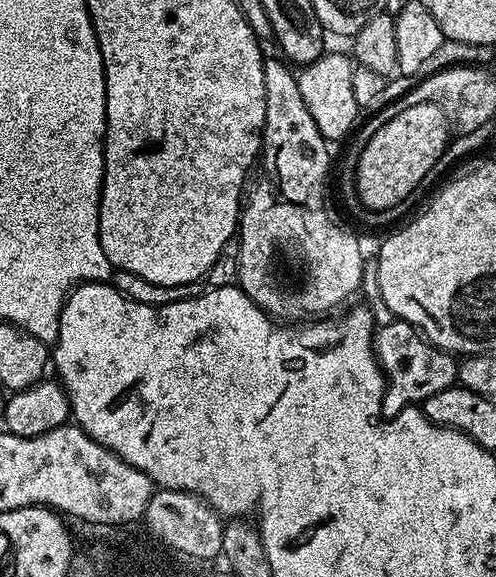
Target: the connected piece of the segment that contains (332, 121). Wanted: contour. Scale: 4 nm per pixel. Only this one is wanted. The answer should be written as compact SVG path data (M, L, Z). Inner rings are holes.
M330 51L319 55L317 61L306 64L298 72L297 78L301 98L305 100L305 109L309 109L309 114L317 124L317 129L321 129L324 139L343 141L356 130L361 119L361 109L353 97L353 73L356 64L350 54L342 55L339 51Z

